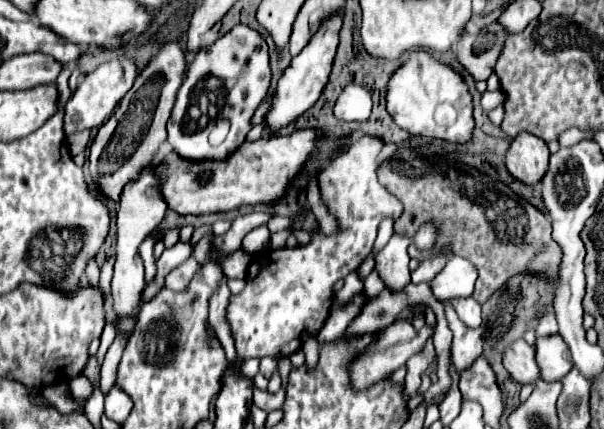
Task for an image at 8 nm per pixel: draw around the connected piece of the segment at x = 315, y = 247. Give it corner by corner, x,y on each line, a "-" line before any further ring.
363,135
347,153
335,159
319,175
319,189
327,209
335,213
339,231
323,235
319,227
313,229
307,245
293,249
269,249
263,255
263,267
253,261
247,271
247,287
231,297
227,319
233,339
243,361
251,357
289,357
303,347
307,337
315,337
323,327
333,305
331,291
335,281
347,277
371,253
383,219
399,219
403,203
395,199
377,181
377,155
383,141

